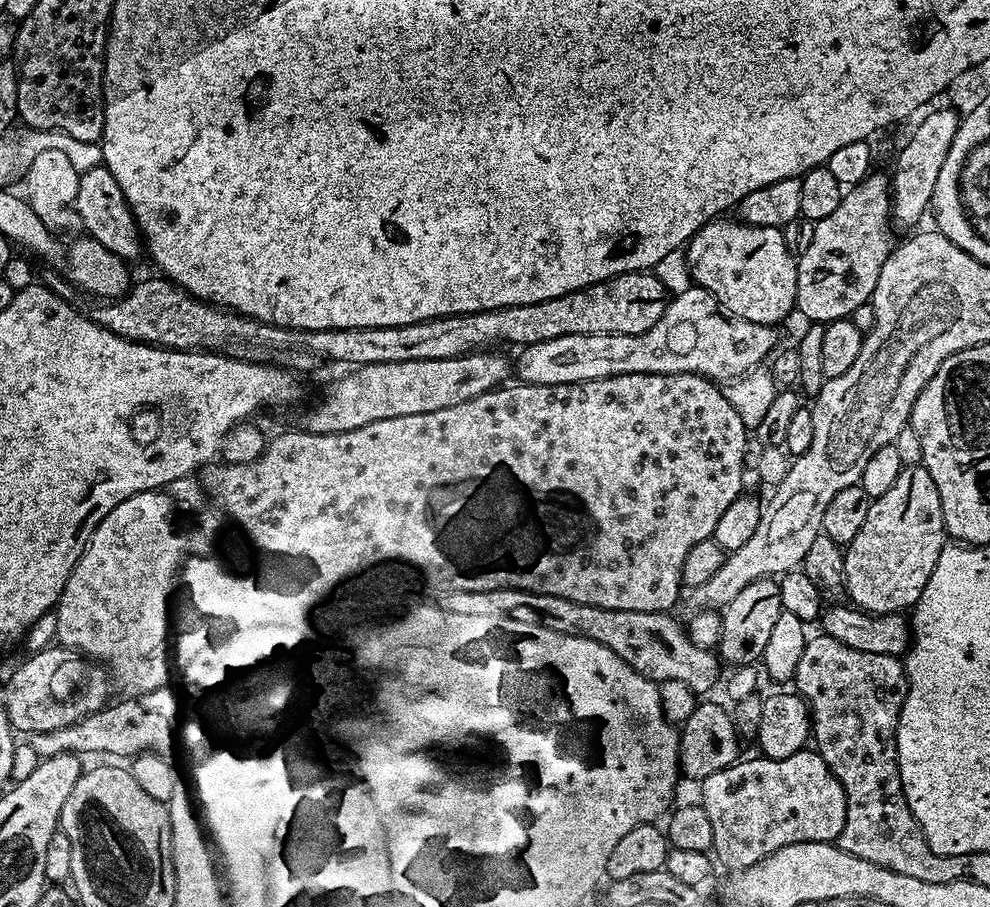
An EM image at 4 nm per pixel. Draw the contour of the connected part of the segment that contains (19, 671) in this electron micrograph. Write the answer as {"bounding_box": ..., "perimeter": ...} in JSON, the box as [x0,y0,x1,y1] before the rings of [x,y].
{"bounding_box":[2,647,114,734],"perimeter":[[[55,647],[44,648],[41,652],[34,653],[25,664],[18,665],[4,688],[2,703],[8,711],[8,721],[17,733],[31,734],[62,730],[62,726],[77,724],[82,718],[94,714],[109,703],[108,691],[113,691],[114,684],[109,677],[108,669],[95,660],[89,660],[87,656],[75,652],[72,648]]]}

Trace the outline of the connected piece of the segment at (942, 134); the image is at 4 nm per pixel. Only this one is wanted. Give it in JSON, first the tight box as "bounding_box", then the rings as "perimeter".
{"bounding_box":[890,107,961,228],"perimeter":[[[933,107],[929,116],[919,117],[920,125],[908,136],[908,141],[900,148],[896,156],[896,169],[890,172],[892,190],[892,220],[897,225],[908,228],[923,218],[929,211],[934,194],[934,185],[938,183],[938,174],[942,171],[942,162],[946,162],[946,154],[950,150],[950,142],[954,142],[954,134],[958,130],[961,117],[956,116],[952,108]]]}

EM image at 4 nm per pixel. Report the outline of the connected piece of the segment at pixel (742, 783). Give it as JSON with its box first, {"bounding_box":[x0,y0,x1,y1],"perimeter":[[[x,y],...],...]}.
{"bounding_box":[698,750,846,870],"perimeter":[[[805,750],[802,752],[795,752],[790,754],[790,758],[778,758],[772,760],[770,757],[761,755],[760,760],[747,760],[741,758],[728,768],[718,770],[714,774],[710,774],[699,785],[700,796],[698,796],[699,803],[704,805],[707,816],[710,817],[710,826],[714,829],[714,842],[712,843],[712,852],[715,859],[720,860],[728,867],[728,870],[739,870],[741,868],[749,868],[758,862],[762,862],[770,854],[774,854],[778,850],[782,850],[784,846],[797,844],[798,842],[836,842],[839,841],[842,830],[846,826],[846,794],[842,782],[838,780],[835,774],[830,770],[830,766],[826,766],[826,762],[820,756],[819,752],[815,750]]]}

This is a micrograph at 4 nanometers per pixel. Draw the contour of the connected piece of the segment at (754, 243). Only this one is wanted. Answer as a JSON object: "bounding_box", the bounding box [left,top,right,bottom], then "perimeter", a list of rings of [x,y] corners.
{"bounding_box":[686,218,798,325],"perimeter":[[[717,218],[712,220],[706,226],[702,226],[692,235],[691,240],[686,245],[686,253],[688,252],[688,272],[692,275],[691,283],[702,287],[710,294],[714,294],[718,298],[718,302],[722,306],[726,306],[726,310],[730,310],[734,314],[738,314],[742,318],[750,318],[750,322],[758,322],[759,324],[779,325],[779,320],[784,320],[788,315],[793,315],[796,307],[796,283],[798,282],[798,274],[796,273],[797,257],[790,254],[790,250],[786,250],[786,242],[784,241],[784,233],[779,228],[767,228],[766,226],[750,226],[741,222],[739,219],[733,218]]]}

